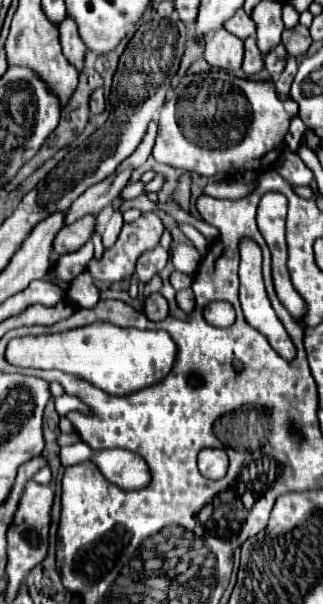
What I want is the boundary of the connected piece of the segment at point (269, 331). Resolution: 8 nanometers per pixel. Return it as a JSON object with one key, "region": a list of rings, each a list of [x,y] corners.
{"region":[[[242,240],[240,242],[240,256],[242,256],[242,264],[240,264],[240,304],[243,314],[246,316],[246,322],[250,326],[254,326],[256,330],[260,330],[268,338],[268,342],[272,344],[272,348],[284,360],[290,360],[292,362],[296,358],[296,348],[294,348],[288,332],[284,330],[282,322],[272,312],[270,300],[268,300],[266,290],[264,290],[264,280],[262,280],[262,252],[260,252],[260,246],[256,242],[252,242],[252,240]]]}

